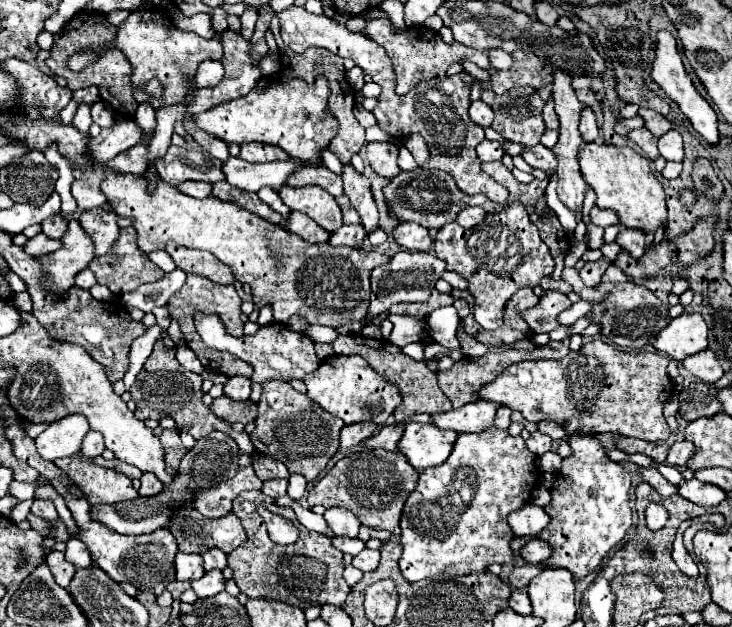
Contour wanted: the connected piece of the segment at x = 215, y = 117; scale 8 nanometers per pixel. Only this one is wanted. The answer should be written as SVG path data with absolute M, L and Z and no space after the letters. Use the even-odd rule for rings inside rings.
M268 75L262 77L260 83L256 83L256 87L250 91L250 95L244 95L236 101L228 101L220 107L214 107L210 111L204 111L200 115L196 115L196 125L200 129L204 129L210 135L216 135L218 139L222 139L224 143L268 143L274 147L280 147L282 151L286 151L292 159L298 159L302 165L310 165L310 167L318 167L322 163L320 153L330 145L330 141L334 139L336 131L338 131L338 121L334 119L334 115L328 111L328 83L324 83L324 79L314 81L312 85L308 83L298 83L292 79L284 79L280 75Z

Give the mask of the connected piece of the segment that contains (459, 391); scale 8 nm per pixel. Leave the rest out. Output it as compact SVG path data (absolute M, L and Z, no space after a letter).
M500 351L500 353L488 353L484 357L464 357L462 361L454 363L452 369L448 371L438 371L438 383L440 383L440 389L444 391L444 395L452 401L452 407L462 407L470 401L476 401L476 389L480 389L482 385L494 381L506 367L510 367L512 363L518 363L518 361L524 361L524 359L532 359L532 353L538 353L536 357L540 357L540 351Z

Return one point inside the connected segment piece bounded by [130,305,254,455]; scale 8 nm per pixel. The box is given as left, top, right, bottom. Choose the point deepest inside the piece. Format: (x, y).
(163, 388)

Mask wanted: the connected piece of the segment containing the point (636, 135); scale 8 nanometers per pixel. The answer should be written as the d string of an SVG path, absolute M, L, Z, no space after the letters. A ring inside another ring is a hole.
M644 127L642 129L634 129L634 131L628 133L628 139L634 141L648 155L648 159L654 161L658 157L658 147L656 147L658 139L648 129L644 129Z

